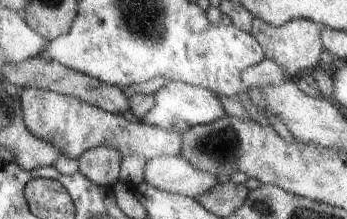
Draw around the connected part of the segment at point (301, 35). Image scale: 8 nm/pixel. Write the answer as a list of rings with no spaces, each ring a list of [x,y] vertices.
[[[253,19],[249,33],[261,45],[265,59],[277,63],[287,73],[289,79],[297,79],[301,73],[309,73],[311,69],[321,65],[319,53],[323,51],[323,45],[321,45],[321,31],[323,29],[325,29],[323,25],[309,21],[309,19],[293,19],[281,27],[273,27],[273,25],[267,25],[265,21]]]

